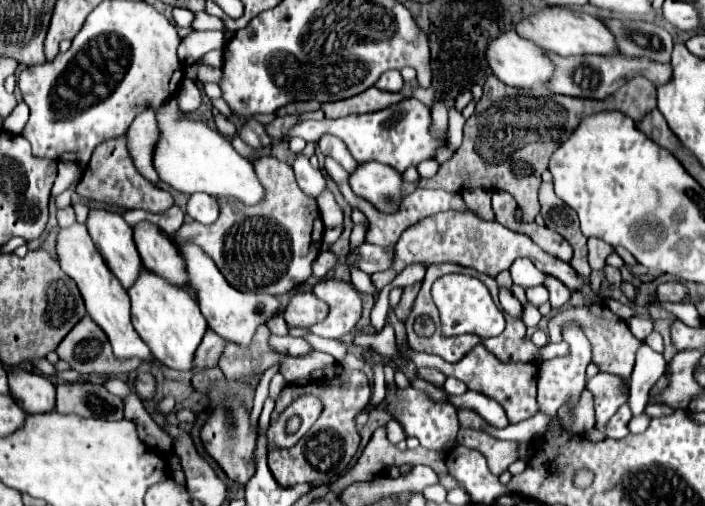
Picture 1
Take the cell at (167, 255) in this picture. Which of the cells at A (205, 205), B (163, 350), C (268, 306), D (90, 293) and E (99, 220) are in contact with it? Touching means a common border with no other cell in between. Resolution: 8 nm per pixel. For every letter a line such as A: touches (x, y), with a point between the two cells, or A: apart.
A: apart
B: touches (169, 282)
C: touches (186, 271)
D: apart
E: touches (136, 247)

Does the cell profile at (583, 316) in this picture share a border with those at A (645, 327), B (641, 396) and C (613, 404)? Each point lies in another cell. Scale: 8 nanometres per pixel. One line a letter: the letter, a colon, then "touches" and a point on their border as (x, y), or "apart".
A: touches (632, 333)
B: touches (634, 361)
C: touches (615, 375)

